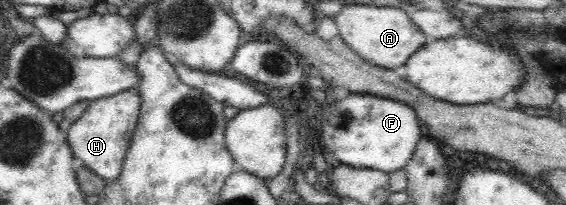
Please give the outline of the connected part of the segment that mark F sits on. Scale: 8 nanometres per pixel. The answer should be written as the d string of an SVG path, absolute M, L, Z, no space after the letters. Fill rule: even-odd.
M354 95L338 101L332 100L323 109L324 119L320 142L326 152L332 153L337 159L337 163L351 165L356 168L379 169L386 173L392 173L403 168L412 157L420 136L419 120L415 111L405 103L394 101L375 95Z

